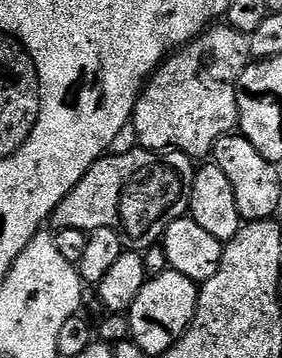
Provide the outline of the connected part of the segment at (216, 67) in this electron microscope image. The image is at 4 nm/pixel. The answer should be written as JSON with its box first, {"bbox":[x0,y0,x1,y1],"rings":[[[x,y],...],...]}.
{"bbox":[133,26,252,158],"rings":[[[212,26],[196,36],[194,40],[184,44],[174,54],[155,69],[151,79],[143,85],[139,100],[135,104],[133,123],[139,139],[138,147],[149,152],[165,152],[174,150],[184,152],[192,158],[210,157],[217,138],[230,136],[236,131],[239,123],[239,107],[237,106],[237,88],[241,74],[252,63],[249,42],[244,33],[230,26]]]}

